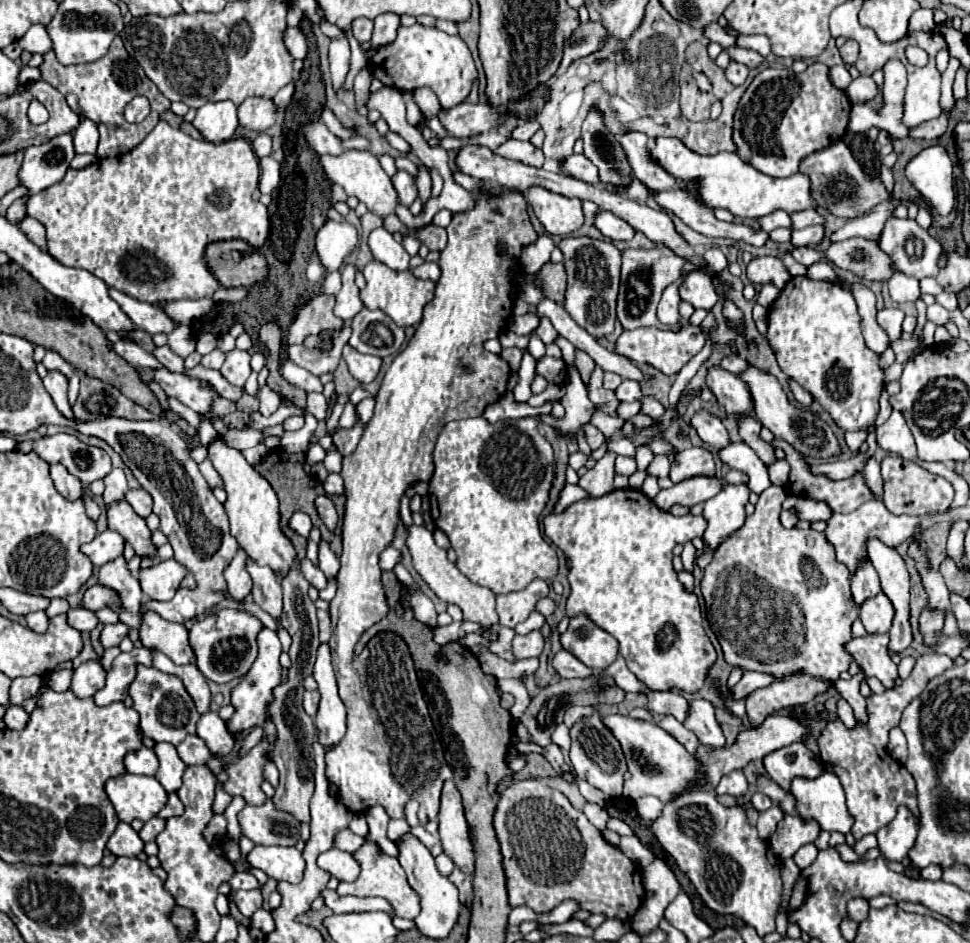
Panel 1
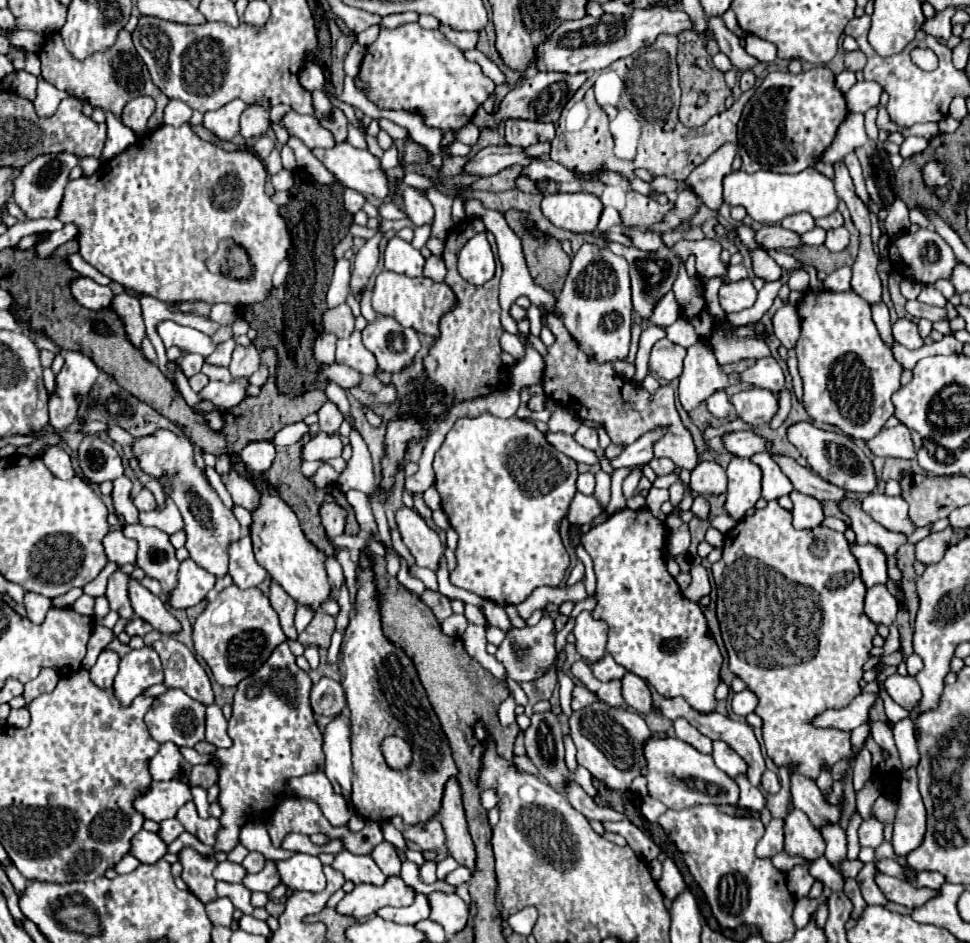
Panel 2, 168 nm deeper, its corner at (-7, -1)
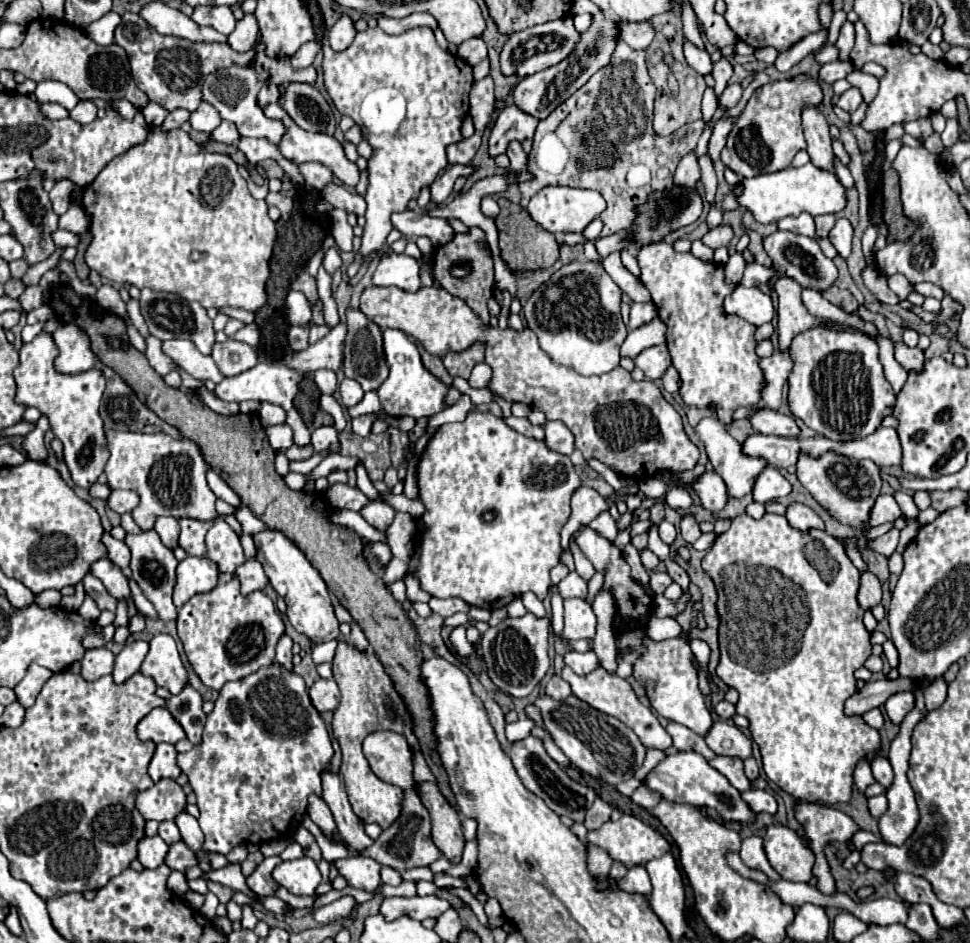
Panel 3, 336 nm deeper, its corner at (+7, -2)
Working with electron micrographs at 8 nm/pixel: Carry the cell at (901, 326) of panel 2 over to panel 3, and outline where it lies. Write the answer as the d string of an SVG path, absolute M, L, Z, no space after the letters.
M896 343L896 361L908 371L908 373L920 373L924 369L924 353L916 347L910 349L904 343Z

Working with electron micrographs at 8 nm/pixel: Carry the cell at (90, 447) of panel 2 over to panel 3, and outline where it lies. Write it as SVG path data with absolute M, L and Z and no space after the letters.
M38 333L30 343L20 349L20 365L14 369L18 383L16 403L24 407L36 407L46 415L56 439L64 443L64 461L72 473L74 485L88 489L102 475L110 457L108 441L104 435L104 421L100 417L100 399L106 389L106 377L100 369L88 369L76 375L64 375L54 369L58 347L50 333Z

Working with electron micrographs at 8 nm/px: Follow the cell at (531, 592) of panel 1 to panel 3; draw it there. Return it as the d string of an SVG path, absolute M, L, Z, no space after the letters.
M572 571L560 585L562 597L586 597L588 595L588 581L584 581L576 571Z

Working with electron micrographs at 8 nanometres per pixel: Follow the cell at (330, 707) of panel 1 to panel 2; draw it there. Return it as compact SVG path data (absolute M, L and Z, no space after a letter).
M340 712L332 722L324 728L324 774L330 780L336 794L350 800L350 778L352 778L352 762L350 762L350 724L346 712Z

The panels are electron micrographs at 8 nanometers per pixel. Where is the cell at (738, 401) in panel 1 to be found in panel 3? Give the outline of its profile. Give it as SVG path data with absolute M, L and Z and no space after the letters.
M760 409L752 419L752 427L762 435L778 435L778 437L796 437L800 435L800 427L788 415L782 415L772 409Z

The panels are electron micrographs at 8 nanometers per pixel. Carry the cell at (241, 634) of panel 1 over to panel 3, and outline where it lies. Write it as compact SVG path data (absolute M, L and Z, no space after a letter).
M236 579L220 583L210 593L194 595L178 609L176 623L192 669L206 687L216 691L220 691L226 681L242 679L260 667L272 665L274 649L284 635L284 621L272 599L262 591L242 595Z

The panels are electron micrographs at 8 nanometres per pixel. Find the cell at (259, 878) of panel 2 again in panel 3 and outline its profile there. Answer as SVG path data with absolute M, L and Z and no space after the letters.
M278 855L264 859L264 861L256 867L256 871L246 879L246 881L248 881L248 887L250 887L254 893L258 893L258 895L274 895L276 889L278 889L278 883L272 879L272 871L274 871L274 867L276 867L278 863L282 863L282 859L280 859Z

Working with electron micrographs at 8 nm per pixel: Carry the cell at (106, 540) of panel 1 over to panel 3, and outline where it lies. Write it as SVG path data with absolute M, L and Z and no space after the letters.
M106 533L106 535L102 537L102 541L104 541L106 549L108 549L108 559L110 559L114 565L118 565L118 567L122 567L122 569L130 565L130 549L126 547L124 541L114 539L110 533Z

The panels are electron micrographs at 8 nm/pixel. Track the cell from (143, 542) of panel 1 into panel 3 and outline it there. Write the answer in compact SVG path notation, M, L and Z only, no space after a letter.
M146 531L146 533L140 533L140 535L126 535L126 545L132 551L132 563L130 563L132 579L138 583L138 587L142 589L146 599L156 607L160 619L174 621L178 617L178 609L172 603L172 591L174 591L174 585L176 585L178 559L174 557L172 549L162 545L156 531Z

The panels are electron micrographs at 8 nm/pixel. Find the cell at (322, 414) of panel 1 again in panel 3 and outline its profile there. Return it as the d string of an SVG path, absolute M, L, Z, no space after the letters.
M320 427L320 429L314 429L312 433L312 445L314 449L320 453L320 451L332 451L336 453L340 449L340 443L338 443L338 431L334 427Z

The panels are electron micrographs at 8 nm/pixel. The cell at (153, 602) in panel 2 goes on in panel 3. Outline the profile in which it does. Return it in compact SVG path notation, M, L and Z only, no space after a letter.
M104 557L104 559L94 561L94 563L92 563L92 567L90 567L90 571L92 571L92 575L94 575L94 577L98 577L98 579L104 583L106 591L108 591L112 597L130 601L130 587L128 587L128 579L124 577L124 573L120 571L120 567L118 567L118 565L114 565L110 559L106 559L106 557Z

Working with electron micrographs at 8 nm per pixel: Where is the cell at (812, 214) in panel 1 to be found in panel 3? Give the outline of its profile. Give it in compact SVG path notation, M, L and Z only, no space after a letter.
M818 215L816 217L816 237L828 237L830 229L836 223L836 215Z

